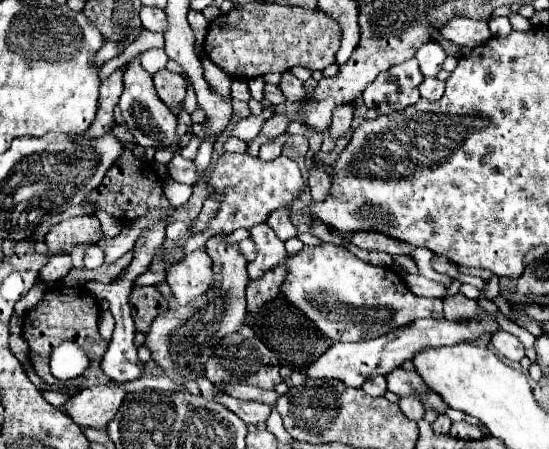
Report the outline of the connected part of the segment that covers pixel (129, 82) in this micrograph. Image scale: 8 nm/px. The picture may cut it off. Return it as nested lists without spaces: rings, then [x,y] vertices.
[[[140,56],[132,58],[128,66],[124,68],[124,92],[120,98],[120,110],[122,116],[132,130],[136,144],[140,146],[154,146],[154,148],[168,148],[176,142],[176,116],[168,110],[168,106],[162,104],[158,94],[154,92],[152,76],[142,68]]]

